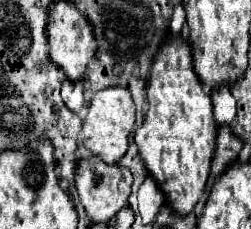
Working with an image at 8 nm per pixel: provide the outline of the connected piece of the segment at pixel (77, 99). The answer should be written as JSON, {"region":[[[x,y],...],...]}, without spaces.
{"region":[[[75,83],[69,91],[67,91],[67,87],[61,87],[61,97],[63,97],[65,105],[77,113],[83,107],[83,91],[75,91],[75,87],[77,87]]]}

